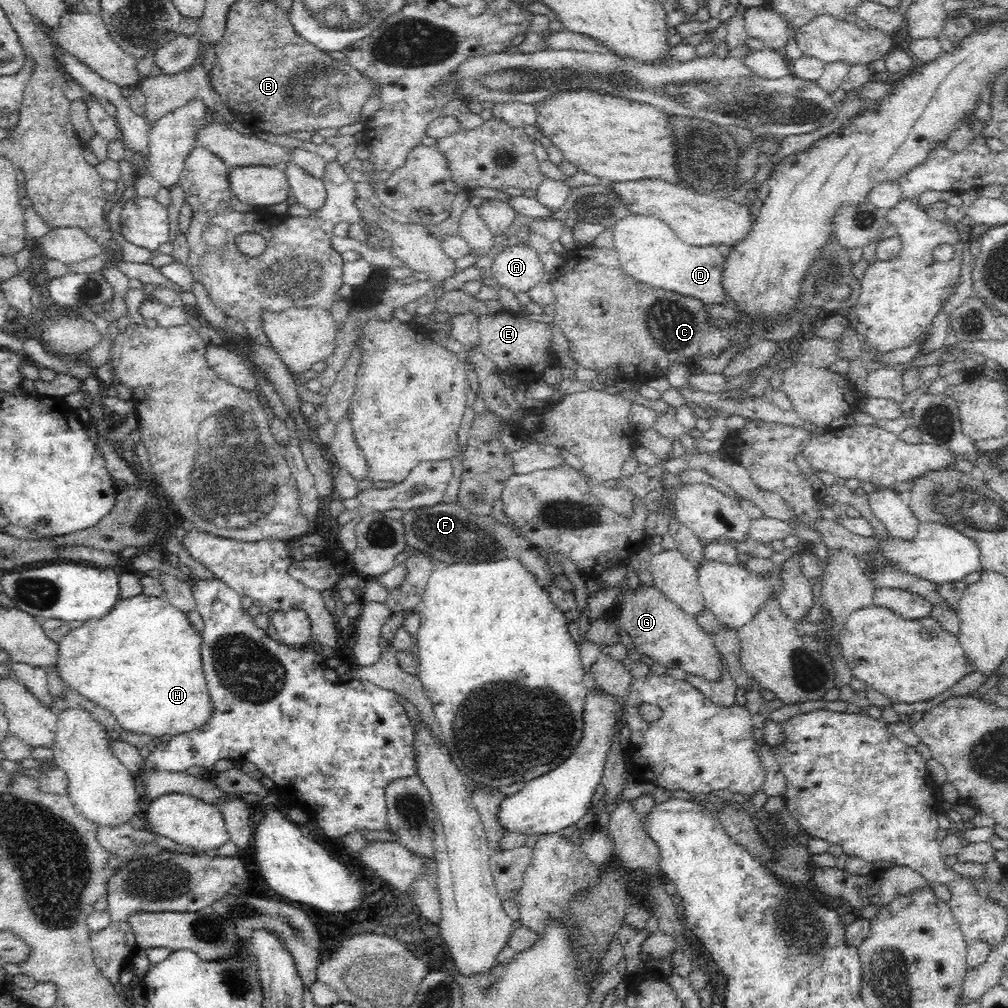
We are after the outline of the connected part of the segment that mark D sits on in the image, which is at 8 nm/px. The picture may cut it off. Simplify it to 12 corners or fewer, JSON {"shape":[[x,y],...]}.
{"shape":[[630,213],[610,229],[637,283],[732,305],[717,246],[690,246],[663,220]]}

